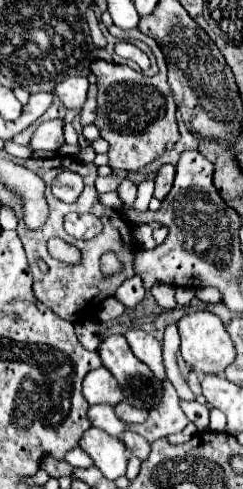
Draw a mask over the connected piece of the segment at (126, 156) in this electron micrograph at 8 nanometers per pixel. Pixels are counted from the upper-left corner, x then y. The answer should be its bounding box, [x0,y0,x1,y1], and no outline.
[91,49,179,171]

